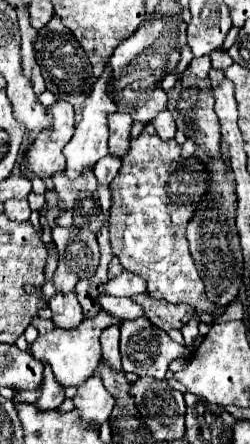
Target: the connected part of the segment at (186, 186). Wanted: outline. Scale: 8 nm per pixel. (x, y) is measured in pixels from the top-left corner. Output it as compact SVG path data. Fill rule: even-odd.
M144 131L138 139L130 139L130 153L122 159L120 173L110 183L110 243L122 267L146 279L150 297L176 305L186 303L198 313L210 313L216 305L204 295L204 283L188 251L186 225L208 189L208 179L210 175L198 159L180 157L174 139L162 141L158 135Z

